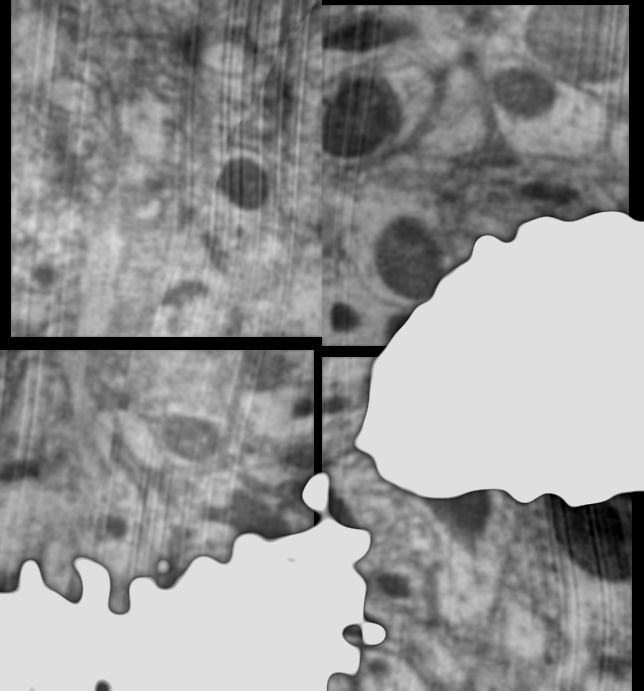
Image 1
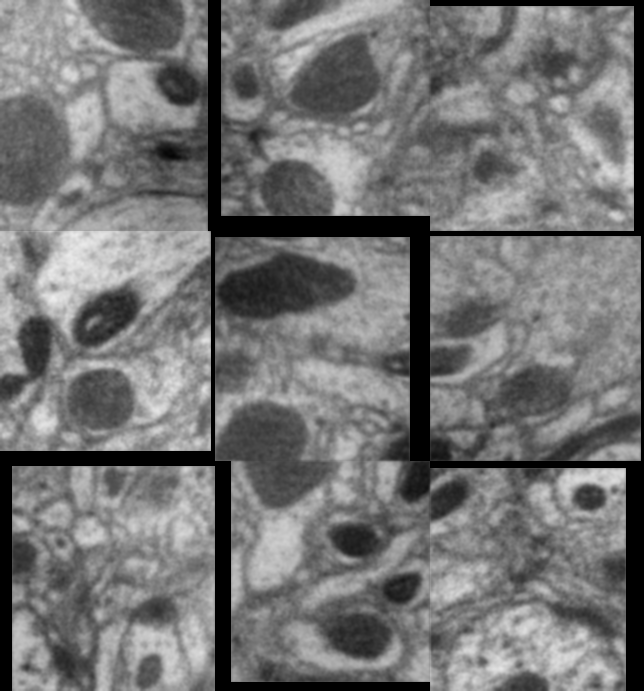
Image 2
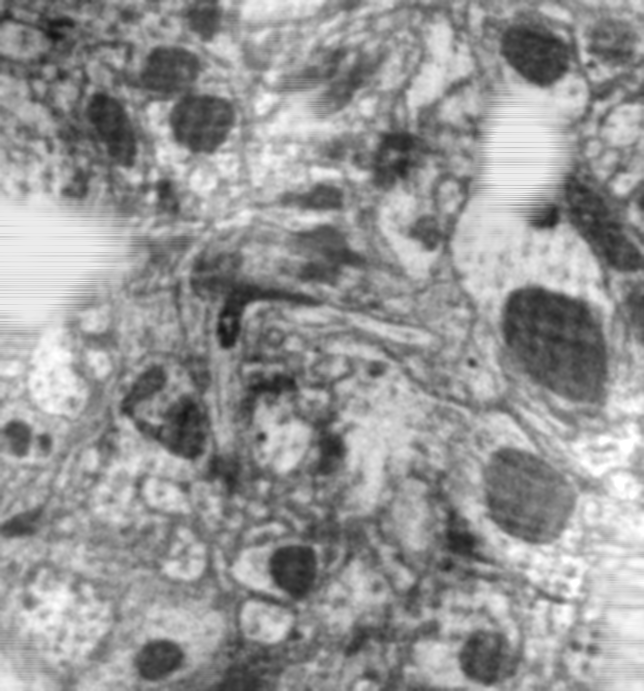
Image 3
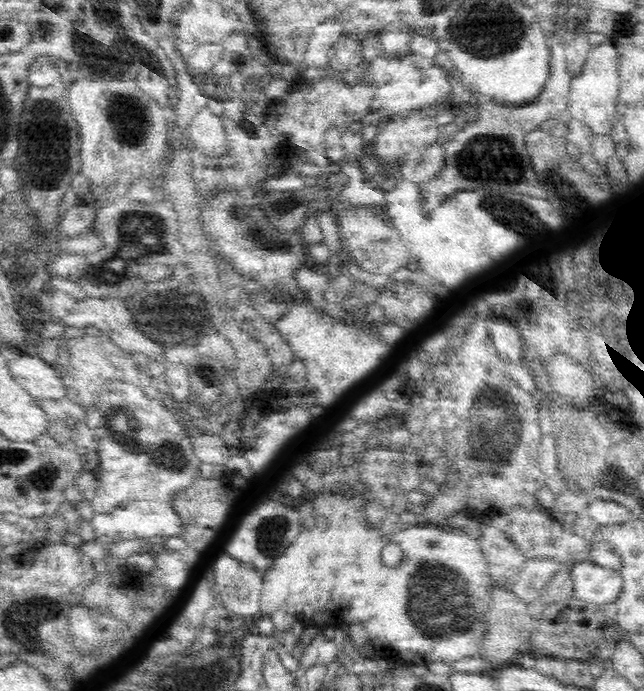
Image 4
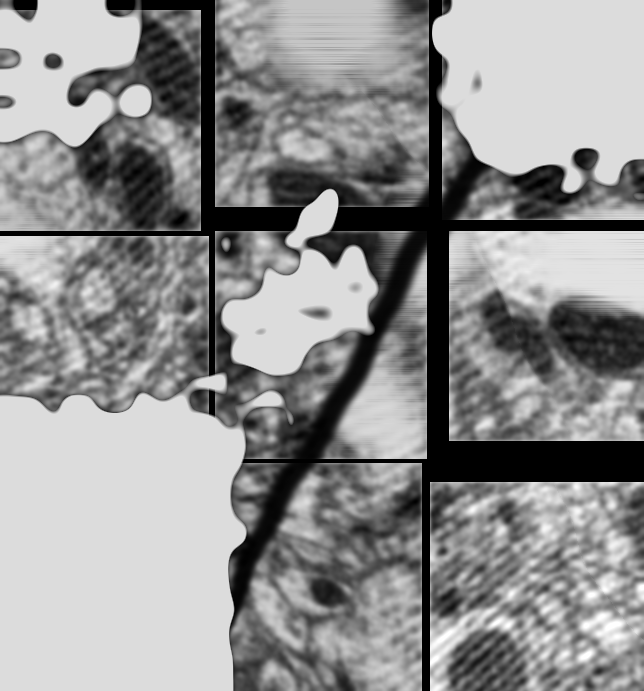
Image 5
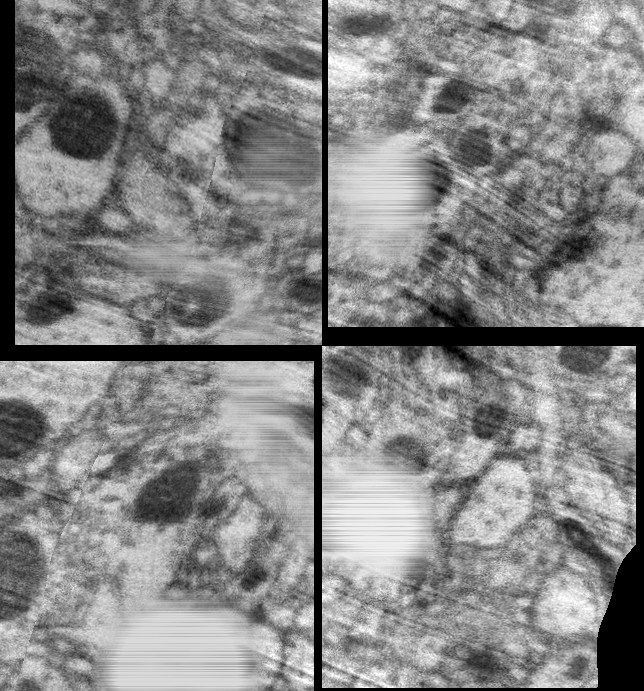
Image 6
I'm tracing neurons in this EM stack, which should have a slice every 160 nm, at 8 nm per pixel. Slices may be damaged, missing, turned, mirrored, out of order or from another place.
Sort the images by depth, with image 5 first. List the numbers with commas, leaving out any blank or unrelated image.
5, 4, 3, 6, 1, 2

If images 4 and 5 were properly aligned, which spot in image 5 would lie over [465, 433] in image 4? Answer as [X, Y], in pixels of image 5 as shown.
[511, 516]

